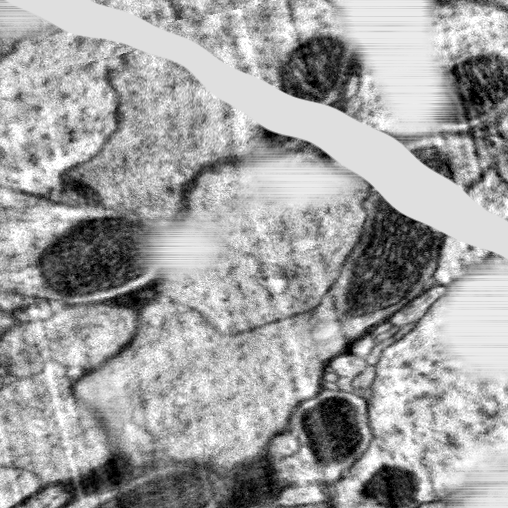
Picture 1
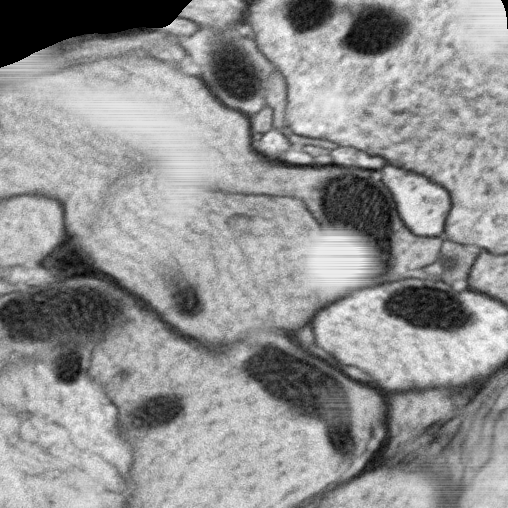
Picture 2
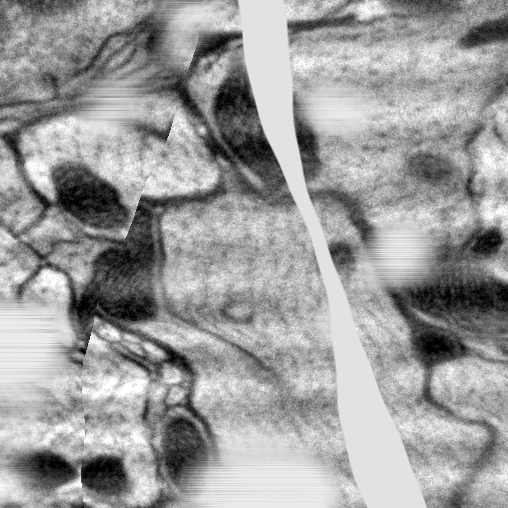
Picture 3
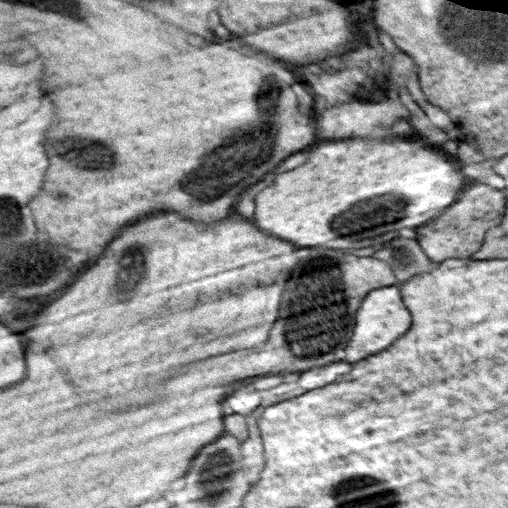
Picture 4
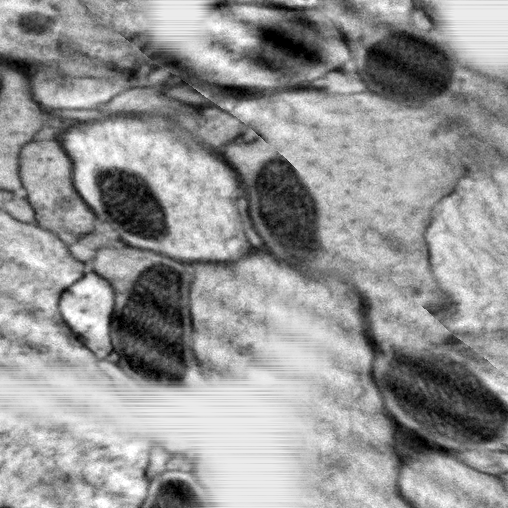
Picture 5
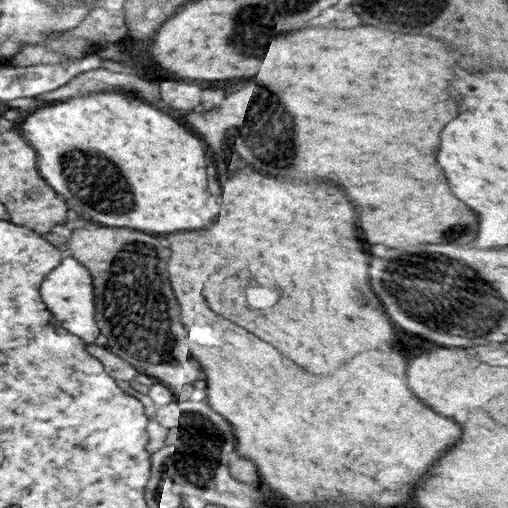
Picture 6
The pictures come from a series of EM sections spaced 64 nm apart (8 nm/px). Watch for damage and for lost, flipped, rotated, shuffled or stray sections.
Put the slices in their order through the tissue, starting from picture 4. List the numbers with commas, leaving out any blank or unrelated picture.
4, 2, 3, 5, 6, 1

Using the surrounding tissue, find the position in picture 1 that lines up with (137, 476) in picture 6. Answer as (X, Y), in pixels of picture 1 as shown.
(378, 422)

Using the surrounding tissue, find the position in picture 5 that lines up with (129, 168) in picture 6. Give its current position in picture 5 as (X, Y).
(163, 190)

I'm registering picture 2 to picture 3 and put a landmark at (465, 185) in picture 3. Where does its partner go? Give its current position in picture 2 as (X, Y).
(120, 407)

